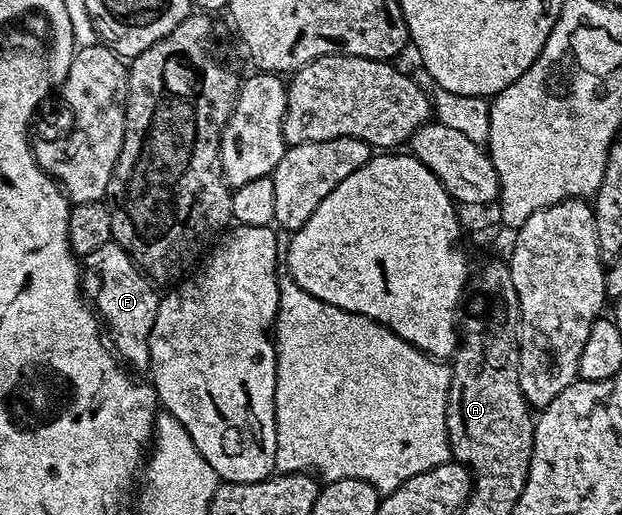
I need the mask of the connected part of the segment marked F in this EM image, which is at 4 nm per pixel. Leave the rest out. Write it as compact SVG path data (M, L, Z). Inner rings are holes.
M114 241L97 248L97 252L86 254L85 262L95 269L95 274L99 277L97 313L109 331L114 353L132 371L146 371L151 364L149 336L153 332L153 320L157 320L160 291L129 256L129 252L122 250Z

